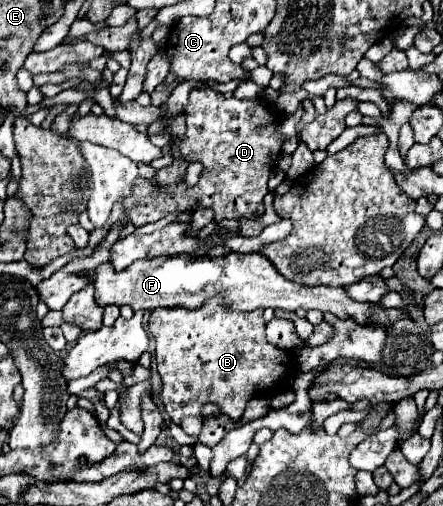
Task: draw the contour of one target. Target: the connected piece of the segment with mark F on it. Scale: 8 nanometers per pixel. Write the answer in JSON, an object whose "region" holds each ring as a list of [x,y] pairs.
{"region":[[[228,253],[224,257],[156,257],[152,261],[136,261],[124,271],[116,273],[110,263],[102,263],[94,271],[82,271],[82,275],[90,277],[96,289],[96,303],[100,307],[106,305],[130,305],[134,311],[152,311],[156,307],[186,307],[198,309],[208,299],[222,295],[222,303],[226,309],[234,311],[252,311],[252,309],[318,309],[322,313],[332,313],[340,319],[352,317],[358,323],[366,323],[368,319],[376,319],[380,327],[392,325],[402,313],[398,309],[380,309],[378,305],[356,303],[352,301],[342,287],[304,287],[284,279],[274,265],[260,253]]]}

